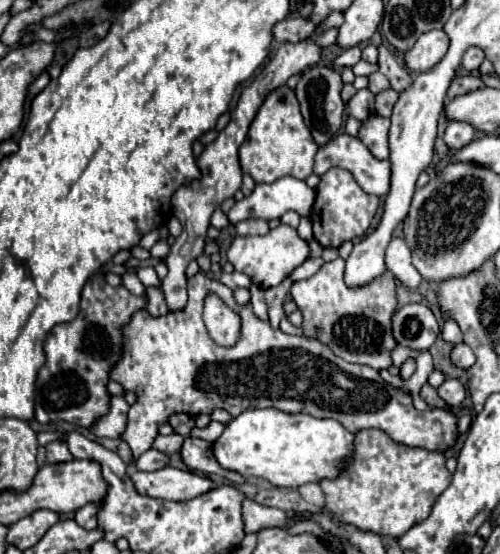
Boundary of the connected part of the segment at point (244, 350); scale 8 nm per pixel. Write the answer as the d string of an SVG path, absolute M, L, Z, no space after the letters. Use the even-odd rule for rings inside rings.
M197 272L189 278L189 302L183 312L169 312L167 318L154 318L147 310L137 310L121 332L121 358L113 364L109 374L111 380L137 394L135 406L129 408L127 428L121 434L121 440L125 440L133 452L133 460L151 448L157 428L169 414L211 414L215 406L225 408L231 416L247 408L277 408L289 414L333 418L353 434L365 428L377 428L389 434L397 444L433 452L447 452L459 440L457 416L449 410L421 412L413 406L407 390L393 388L377 370L333 356L319 340L273 330L269 322L253 314L251 304L239 306L233 300L231 288L209 278L205 272ZM207 294L219 294L219 298L239 314L243 326L237 344L225 348L207 334L203 322L203 302Z

